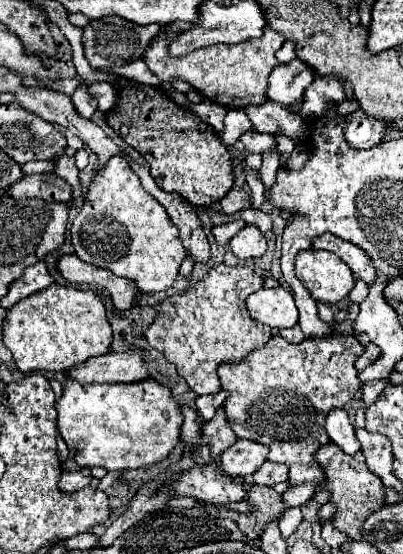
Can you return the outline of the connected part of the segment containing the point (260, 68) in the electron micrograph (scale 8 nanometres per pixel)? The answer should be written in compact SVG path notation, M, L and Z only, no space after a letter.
M270 27L264 29L262 38L242 42L230 48L204 48L186 56L172 56L168 46L180 32L160 32L144 52L144 62L152 74L156 74L162 86L170 86L174 80L184 80L204 98L222 104L226 108L246 108L250 104L264 104L268 100L268 76L280 64L274 52L282 46L284 36Z

